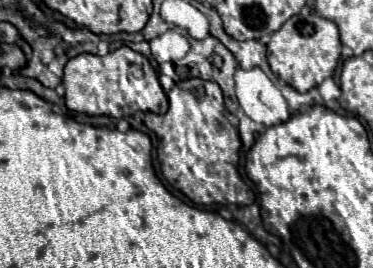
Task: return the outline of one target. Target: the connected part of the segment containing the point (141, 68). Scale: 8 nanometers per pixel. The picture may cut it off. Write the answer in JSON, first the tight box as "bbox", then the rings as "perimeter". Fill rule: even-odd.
{"bbox":[63,46,169,118],"perimeter":[[[121,46],[107,56],[83,53],[71,58],[65,64],[63,86],[67,108],[89,116],[105,114],[111,118],[127,118],[135,112],[161,112],[161,108],[165,112],[169,108],[155,68],[143,54],[133,52],[129,46]]]}

